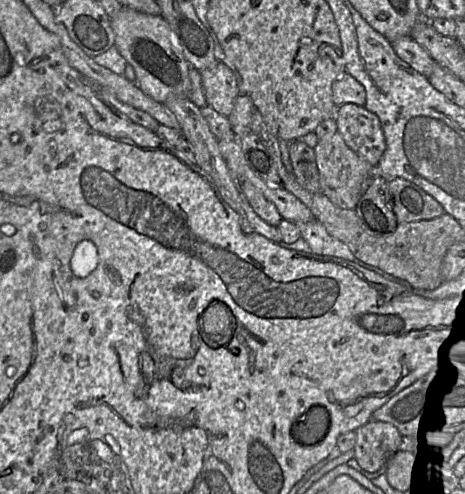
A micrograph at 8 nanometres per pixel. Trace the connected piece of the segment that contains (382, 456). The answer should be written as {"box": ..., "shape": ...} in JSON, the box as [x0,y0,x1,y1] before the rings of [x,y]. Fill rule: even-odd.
{"box":[354,420,401,473],"shape":[[[370,420],[356,431],[354,459],[365,473],[377,473],[397,451],[401,434],[389,423]]]}

